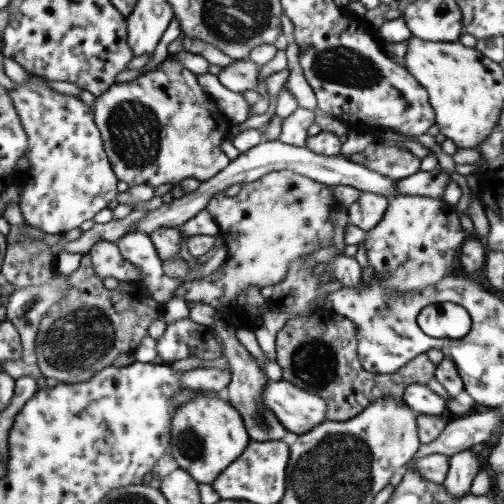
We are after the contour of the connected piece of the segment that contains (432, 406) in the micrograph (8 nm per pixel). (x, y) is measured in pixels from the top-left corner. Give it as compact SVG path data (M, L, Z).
M412 384L402 395L404 403L416 414L439 417L444 413L447 400L432 391L427 385Z

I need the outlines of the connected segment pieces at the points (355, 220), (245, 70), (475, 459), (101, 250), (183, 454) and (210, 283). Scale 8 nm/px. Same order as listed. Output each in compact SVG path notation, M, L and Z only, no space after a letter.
M361 191L360 198L347 208L348 225L354 224L368 232L383 219L388 205L389 198Z
M252 60L243 63L236 61L228 68L220 71L217 78L228 90L235 93L243 93L246 90L254 90L259 83L260 68L254 66Z
M470 449L458 451L449 457L449 471L442 486L455 499L470 493L472 480L482 467L480 457Z
M101 240L88 252L96 277L104 281L108 277L118 281L137 281L140 274L131 262L128 262L119 251L116 242Z
M198 391L196 399L178 406L172 417L168 450L196 482L212 484L243 452L251 441L242 416L229 401L216 397L213 391Z
M288 169L272 171L254 182L244 183L235 196L228 197L224 191L217 192L205 209L216 219L219 235L228 247L227 258L224 261L226 267L224 271L212 274L206 281L194 279L180 284L174 289L173 297L184 299L186 302L201 302L216 311L230 313L238 295L248 286L256 286L261 290L276 287L286 279L291 262L311 254L313 250L333 245L335 235L333 212L338 205L333 192L334 187L316 182Z

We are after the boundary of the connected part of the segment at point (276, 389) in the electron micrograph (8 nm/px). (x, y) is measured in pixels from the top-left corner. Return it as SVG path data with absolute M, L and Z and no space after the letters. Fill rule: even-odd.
M287 380L268 381L261 392L264 407L287 431L304 434L326 421L326 401Z

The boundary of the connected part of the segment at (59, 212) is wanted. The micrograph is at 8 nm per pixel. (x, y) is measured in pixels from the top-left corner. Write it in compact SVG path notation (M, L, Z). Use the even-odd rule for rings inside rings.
M32 74L26 83L16 84L16 89L9 92L9 97L12 99L14 108L17 110L22 126L28 135L28 146L26 147L24 157L28 158L30 166L23 173L25 181L22 184L22 199L19 203L19 207L26 224L33 226L34 228L40 228L40 230L48 234L63 234L68 232L68 230L78 228L83 222L86 222L86 220L93 220L100 210L106 208L108 204L110 204L110 202L112 202L112 200L114 200L115 197L119 194L116 189L118 180L115 172L112 170L111 162L109 161L108 155L106 154L103 145L101 132L96 126L94 113L90 107L88 107L88 105L86 105L84 102L80 101L78 96L56 93L56 91L53 91L46 85L46 82L48 82L46 79Z

